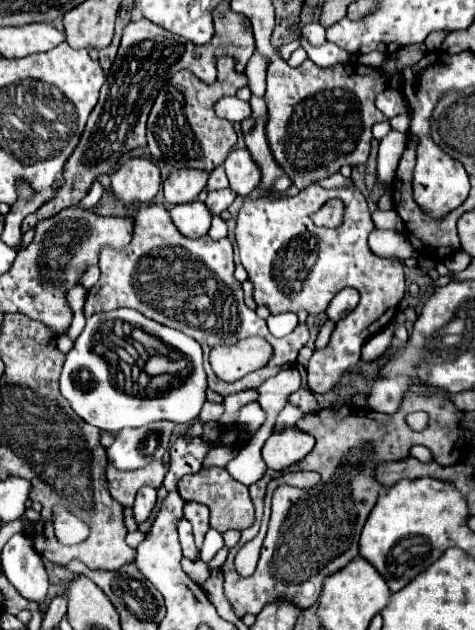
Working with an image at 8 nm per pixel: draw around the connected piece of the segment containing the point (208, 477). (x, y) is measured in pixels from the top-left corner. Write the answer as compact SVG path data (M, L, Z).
M209 467L209 469L201 469L193 475L185 475L179 481L179 495L185 501L199 501L203 505L209 507L211 511L211 527L217 529L219 533L227 531L227 529L237 529L243 531L247 527L253 525L253 503L249 497L249 491L243 483L235 481L225 469L221 467Z

